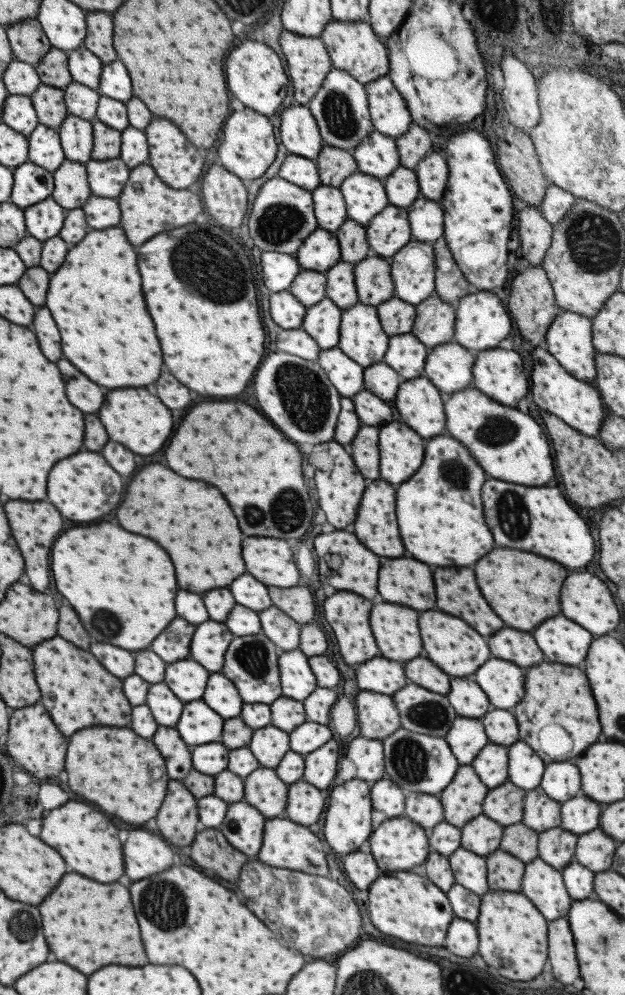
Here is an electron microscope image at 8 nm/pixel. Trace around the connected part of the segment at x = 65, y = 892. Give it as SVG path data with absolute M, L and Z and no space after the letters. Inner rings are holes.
M65 874L53 892L39 904L39 914L49 952L55 954L55 960L77 968L85 976L105 964L147 964L129 892L117 882L99 884L79 874Z

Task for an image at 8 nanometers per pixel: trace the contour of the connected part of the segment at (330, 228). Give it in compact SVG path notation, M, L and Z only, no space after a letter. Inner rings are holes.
M319 185L310 193L316 226L329 233L337 231L347 218L345 202L338 188Z

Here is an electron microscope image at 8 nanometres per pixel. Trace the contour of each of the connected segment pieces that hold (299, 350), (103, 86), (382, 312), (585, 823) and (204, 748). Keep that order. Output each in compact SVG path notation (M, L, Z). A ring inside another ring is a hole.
M301 328L281 330L275 336L275 346L281 352L298 356L309 362L316 362L320 351L315 340Z
M119 60L101 66L98 93L101 96L109 96L109 98L123 103L131 98L129 76L127 76L127 72Z
M393 296L385 303L376 306L377 318L388 337L407 334L413 326L415 306L406 304Z
M583 794L561 803L559 826L567 832L581 835L597 828L601 806Z
M219 741L194 746L190 750L192 768L214 777L226 769L228 752Z

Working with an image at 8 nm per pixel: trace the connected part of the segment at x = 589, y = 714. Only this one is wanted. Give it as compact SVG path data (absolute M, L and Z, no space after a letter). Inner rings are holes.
M541 662L541 664L529 668L527 678L525 678L525 696L513 708L513 714L515 714L517 728L519 728L518 740L529 744L539 757L541 757L541 753L537 734L539 734L541 726L549 726L549 724L561 726L573 740L571 756L581 754L601 734L599 722L597 722L597 706L589 692L585 674L581 670L577 670L575 666L563 666L563 664L555 666L555 664Z

